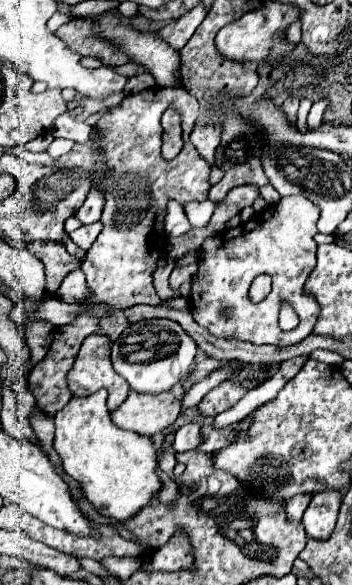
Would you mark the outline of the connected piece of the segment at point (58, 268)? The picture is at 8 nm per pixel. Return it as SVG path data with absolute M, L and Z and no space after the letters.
M36 240L24 246L30 254L34 254L38 260L42 260L46 268L46 292L56 294L62 280L68 272L80 266L80 260L64 248L64 244L54 244L50 240Z

